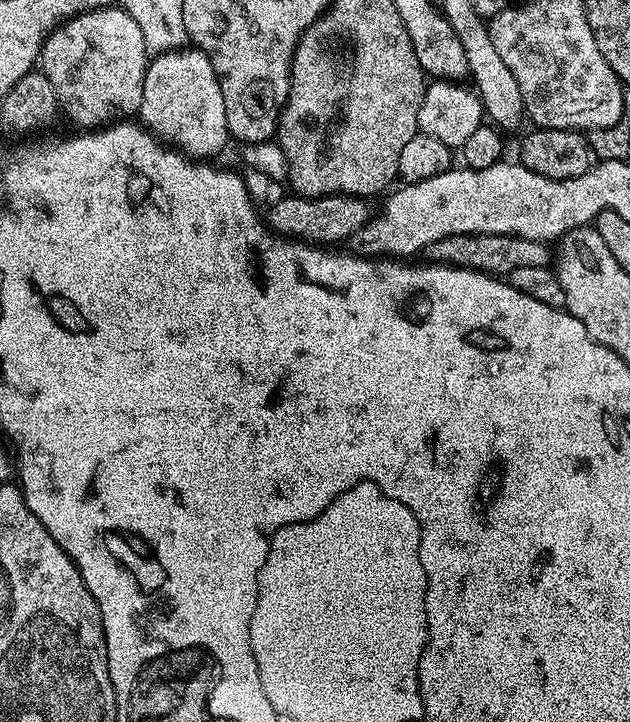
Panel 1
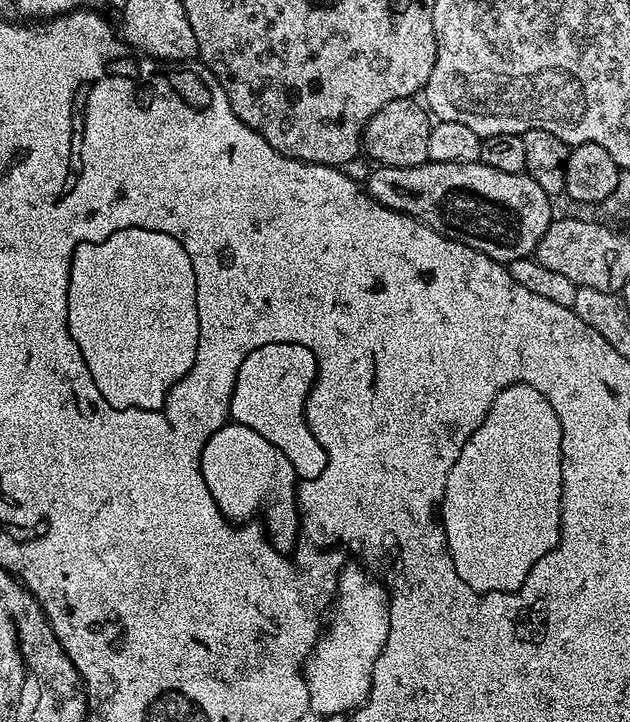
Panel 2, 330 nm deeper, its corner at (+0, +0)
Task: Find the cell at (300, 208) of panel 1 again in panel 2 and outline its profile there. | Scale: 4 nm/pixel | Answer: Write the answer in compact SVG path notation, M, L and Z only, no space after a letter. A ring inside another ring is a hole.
M429 162L409 168L376 166L373 169L368 176L366 191L383 208L413 216L415 220L430 226L438 234L484 252L491 260L497 260L505 266L512 260L532 256L538 242L542 242L542 234L546 234L554 219L553 201L546 194L546 190L542 190L542 186L538 186L538 182L534 182L534 178L530 178L524 172L506 174L502 170L494 170L479 162Z

